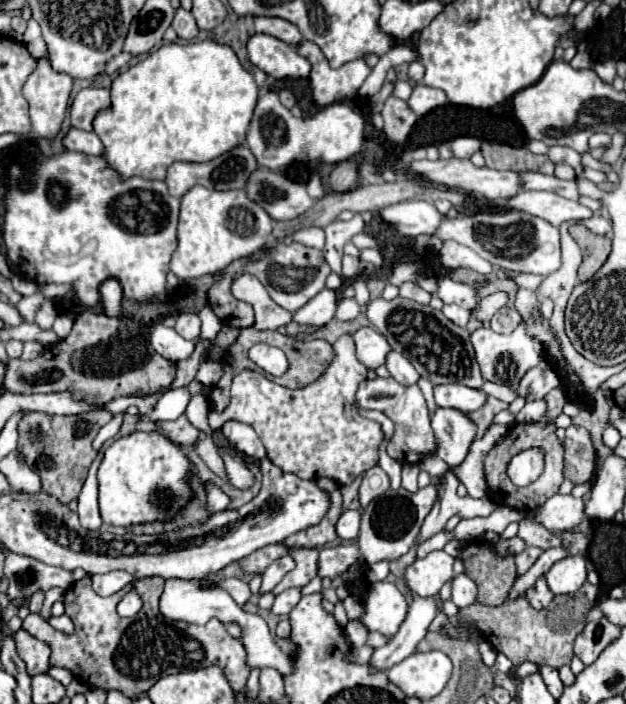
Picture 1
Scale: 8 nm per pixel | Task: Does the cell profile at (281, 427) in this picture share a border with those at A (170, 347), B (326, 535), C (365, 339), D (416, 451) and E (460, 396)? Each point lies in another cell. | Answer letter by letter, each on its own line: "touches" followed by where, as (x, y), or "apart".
A: apart
B: touches (328, 477)
C: touches (355, 352)
D: touches (356, 392)
E: apart

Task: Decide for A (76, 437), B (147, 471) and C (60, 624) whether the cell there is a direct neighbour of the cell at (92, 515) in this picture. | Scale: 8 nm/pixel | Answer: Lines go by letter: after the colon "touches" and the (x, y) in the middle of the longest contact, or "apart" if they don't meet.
A: touches (86, 476)
B: touches (98, 488)
C: apart

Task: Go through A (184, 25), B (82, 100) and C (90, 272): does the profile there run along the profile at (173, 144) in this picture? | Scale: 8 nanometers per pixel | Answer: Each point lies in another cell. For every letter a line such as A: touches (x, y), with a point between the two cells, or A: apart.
A: touches (188, 41)
B: touches (103, 109)
C: touches (131, 176)

